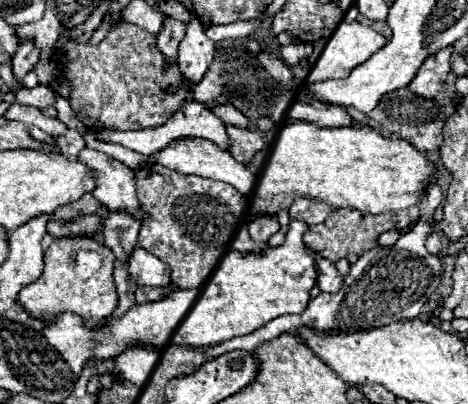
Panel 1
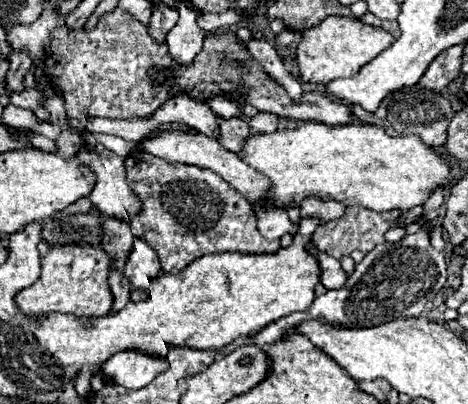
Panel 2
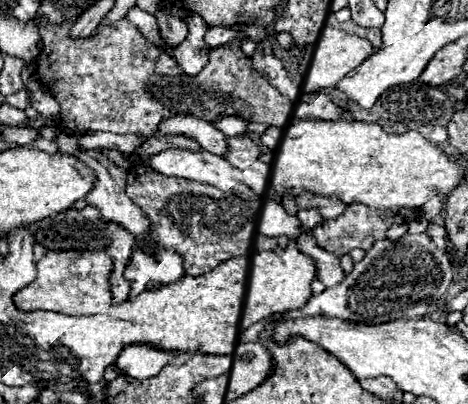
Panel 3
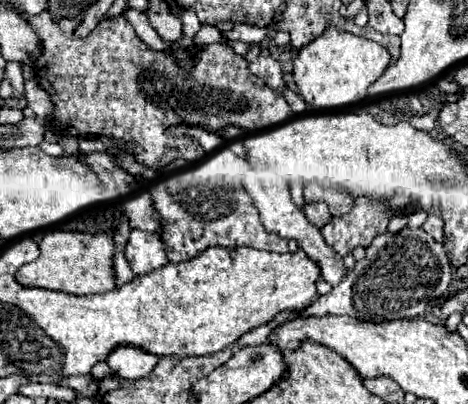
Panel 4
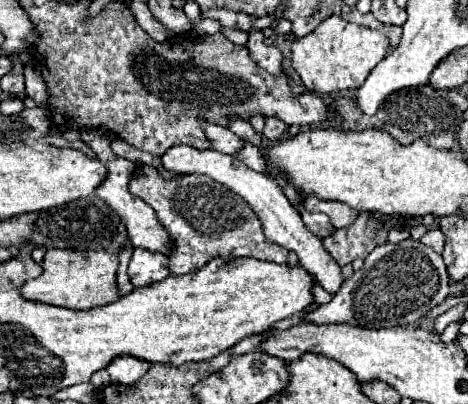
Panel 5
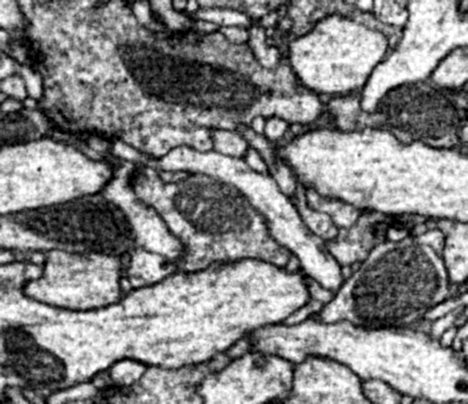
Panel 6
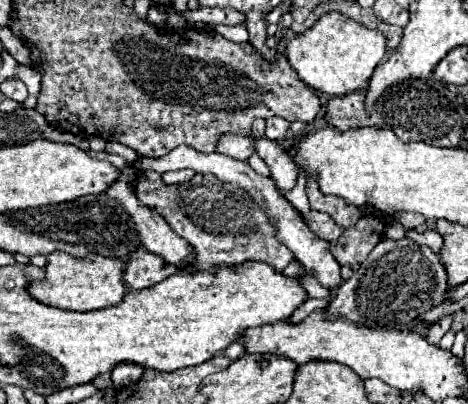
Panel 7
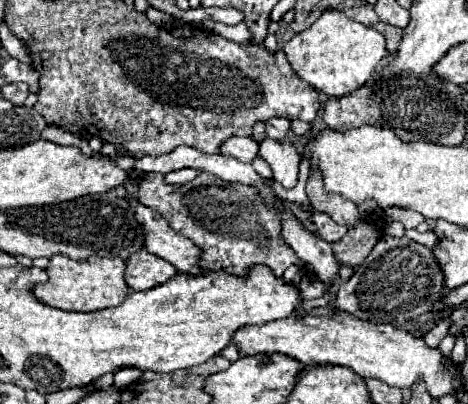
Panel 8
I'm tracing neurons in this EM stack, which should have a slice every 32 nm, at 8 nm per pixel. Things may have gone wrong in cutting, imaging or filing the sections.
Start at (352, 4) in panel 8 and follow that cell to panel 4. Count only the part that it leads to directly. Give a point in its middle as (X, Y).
(311, 9)

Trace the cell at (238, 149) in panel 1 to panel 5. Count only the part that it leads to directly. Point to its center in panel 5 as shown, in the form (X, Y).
(251, 156)

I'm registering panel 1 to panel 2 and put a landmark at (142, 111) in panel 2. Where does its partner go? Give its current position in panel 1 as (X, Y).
(153, 123)

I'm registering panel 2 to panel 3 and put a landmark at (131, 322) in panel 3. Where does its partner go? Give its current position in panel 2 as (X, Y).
(118, 333)

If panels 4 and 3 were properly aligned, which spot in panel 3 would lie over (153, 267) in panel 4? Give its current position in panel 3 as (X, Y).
(171, 277)

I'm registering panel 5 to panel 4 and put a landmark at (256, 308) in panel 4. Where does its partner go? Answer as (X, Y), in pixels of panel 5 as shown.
(254, 316)

